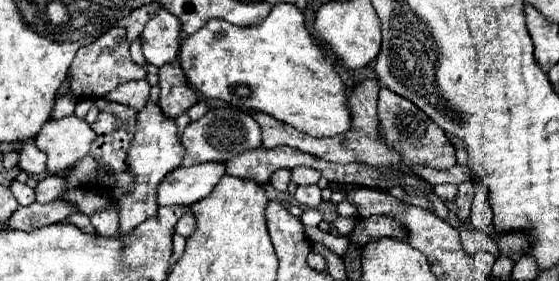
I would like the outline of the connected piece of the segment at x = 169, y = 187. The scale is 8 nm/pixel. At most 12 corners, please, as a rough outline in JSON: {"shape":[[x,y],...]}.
{"shape":[[223,163],[173,169],[159,205],[193,205],[225,175]]}

